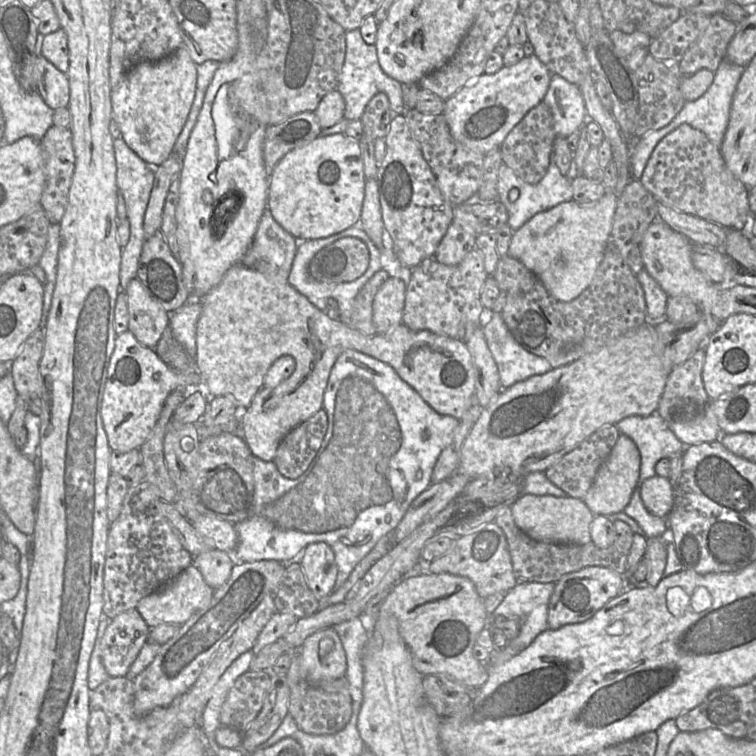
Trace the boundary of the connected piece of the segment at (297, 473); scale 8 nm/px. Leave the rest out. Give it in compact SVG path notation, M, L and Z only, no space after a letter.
M321 409L288 432L279 443L273 462L286 478L299 478L321 450L328 430L328 417Z

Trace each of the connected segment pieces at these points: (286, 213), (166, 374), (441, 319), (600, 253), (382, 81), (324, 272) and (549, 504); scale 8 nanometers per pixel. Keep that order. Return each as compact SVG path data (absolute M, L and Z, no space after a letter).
M345 134L319 136L306 146L288 152L271 171L268 209L275 221L297 241L325 238L353 227L359 221L365 184L360 143Z
M130 331L117 335L115 348L107 369L101 403L102 423L111 451L126 453L132 449L140 448L153 430L166 398L176 389L184 389L186 395L203 389L198 370L175 371L159 358L154 349L143 346Z
M477 249L469 252L461 262L453 266L441 264L434 259L424 260L411 270L406 285L402 324L412 331L427 330L437 335L463 341L467 323L480 324L480 315L484 308L480 300L480 294L487 278L488 274L485 270L483 255Z
M607 190L602 198L593 202L580 203L571 200L539 212L514 231L507 257L523 263L539 278L553 298L561 302L571 302L590 286L604 258L612 230L616 204L616 195Z
M358 29L346 31L345 41L345 60L337 85L337 90L345 101L344 118L349 121L359 120L367 103L378 93L386 94L392 112L402 115L404 110L402 84L383 72L379 65L376 46L365 43Z
M344 237L321 248L311 259L309 275L320 283L348 283L367 270L369 252L356 238Z
M522 494L510 507L515 524L530 538L546 543L586 545L595 515L582 499Z

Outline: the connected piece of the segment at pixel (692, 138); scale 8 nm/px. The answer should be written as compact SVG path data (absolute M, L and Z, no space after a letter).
M682 124L662 138L649 157L640 181L658 202L724 228L741 230L749 239L753 238L750 233L752 213L749 206L749 189L729 170L720 149L700 130Z

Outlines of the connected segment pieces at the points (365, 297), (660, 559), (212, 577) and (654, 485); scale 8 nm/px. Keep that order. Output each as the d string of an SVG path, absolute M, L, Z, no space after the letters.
M385 270L377 271L358 292L349 319L340 321L366 336L374 335L376 329L373 323L373 301L388 278Z
M670 528L662 536L647 538L644 554L647 568L645 582L652 587L657 586L664 577L668 543L672 543Z
M209 549L192 559L192 564L213 589L222 586L228 580L235 562L233 553L218 549Z
M653 476L639 486L645 508L653 515L667 518L673 506L673 489L667 478Z

